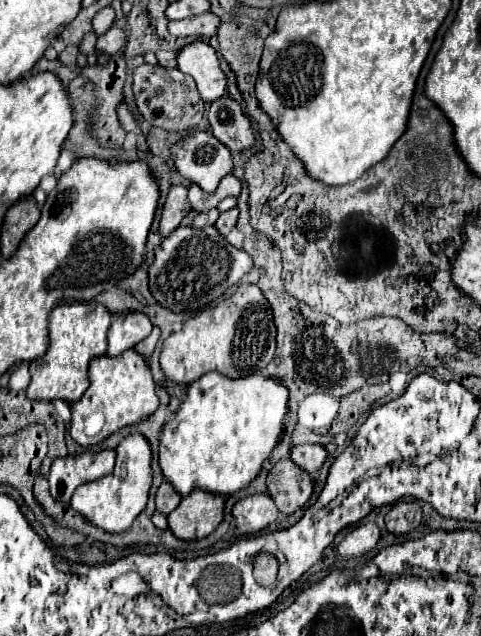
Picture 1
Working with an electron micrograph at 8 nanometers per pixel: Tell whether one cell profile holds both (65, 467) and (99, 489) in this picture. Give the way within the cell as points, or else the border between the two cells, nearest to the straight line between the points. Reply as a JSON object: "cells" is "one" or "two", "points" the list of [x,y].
{"cells":"two","points":[[69,504],[78,486],[99,480],[112,472],[116,459],[115,450]]}

